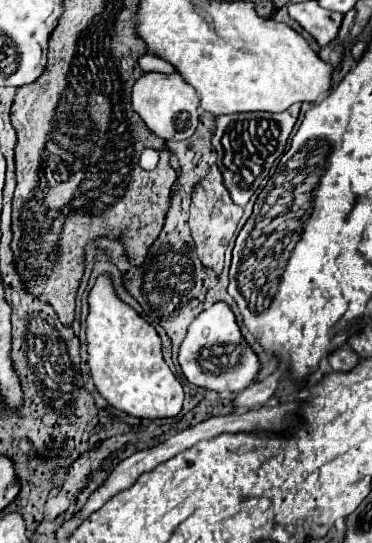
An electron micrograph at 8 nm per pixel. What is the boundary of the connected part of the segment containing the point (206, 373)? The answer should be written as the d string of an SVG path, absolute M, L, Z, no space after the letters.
M214 303L210 309L204 309L186 329L186 335L180 343L178 363L184 377L202 389L210 389L216 393L232 391L238 393L246 389L260 371L258 355L246 343L232 309L226 303Z

